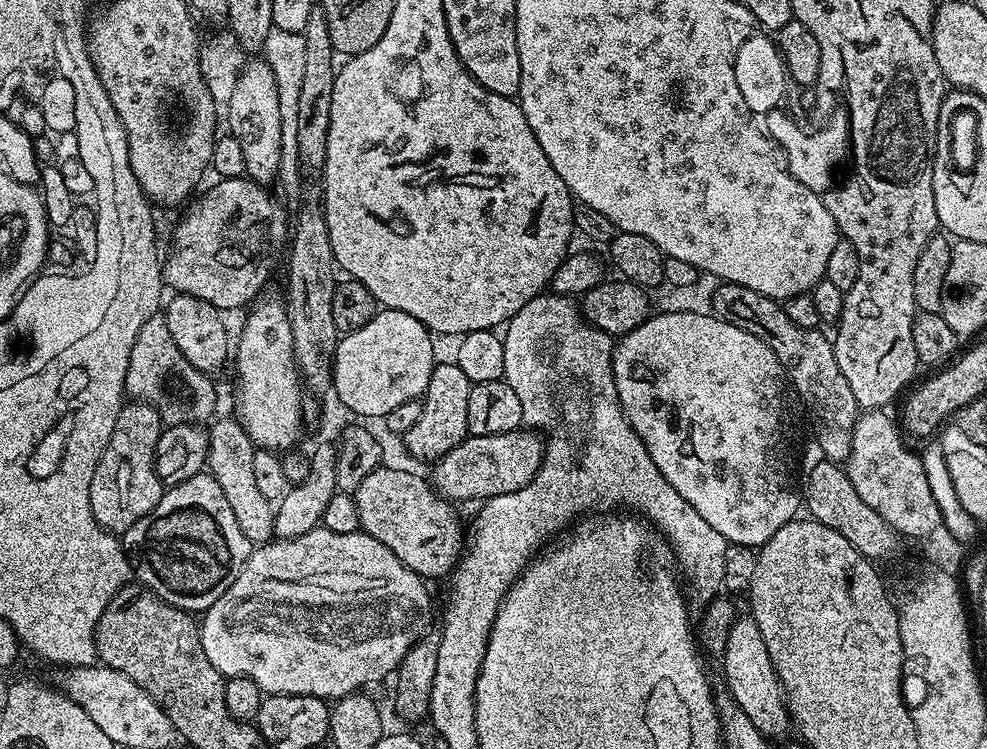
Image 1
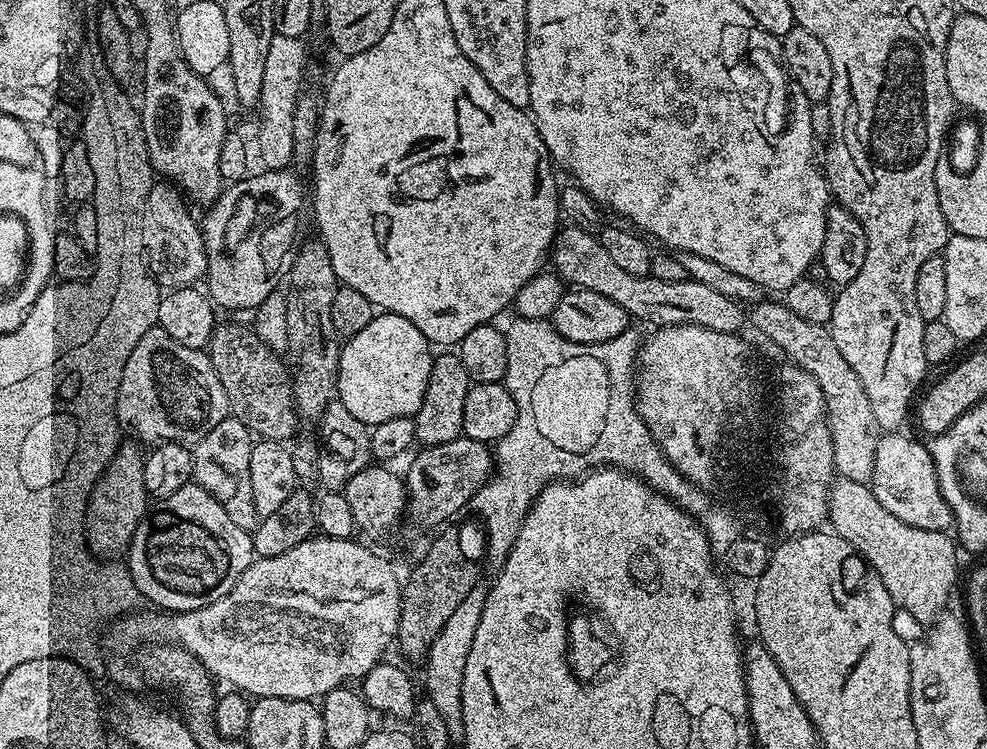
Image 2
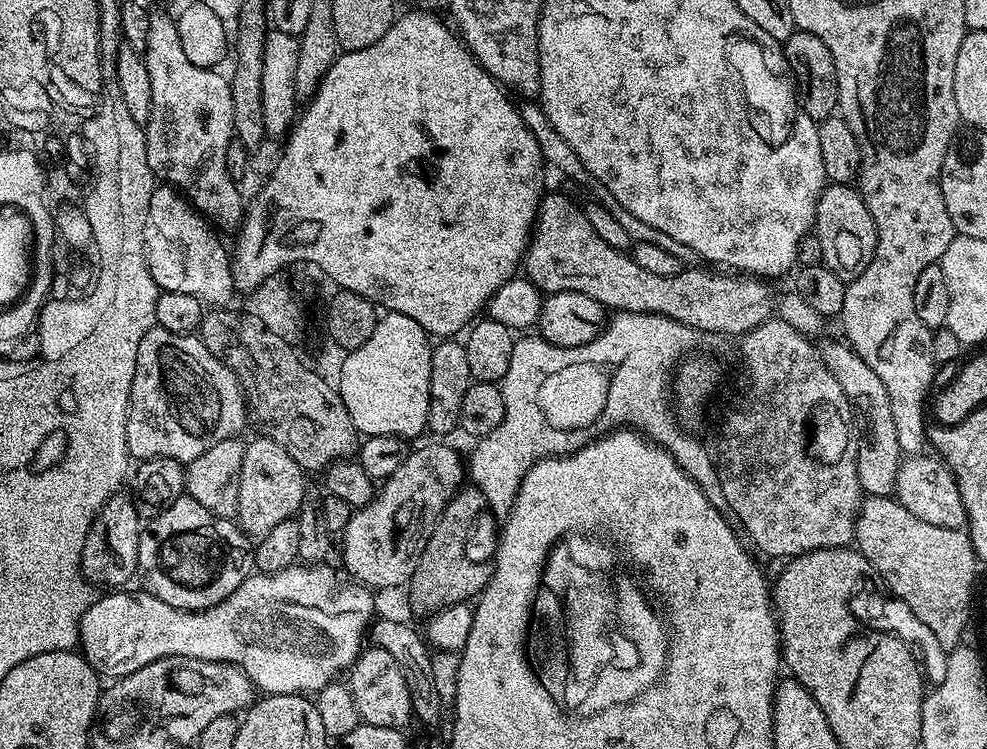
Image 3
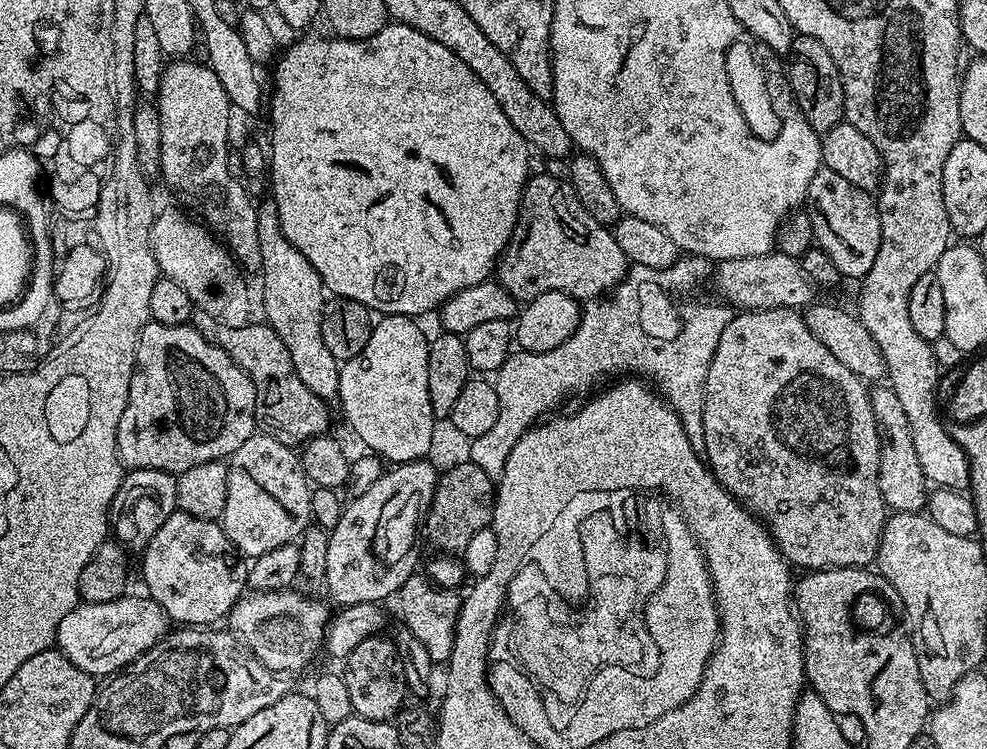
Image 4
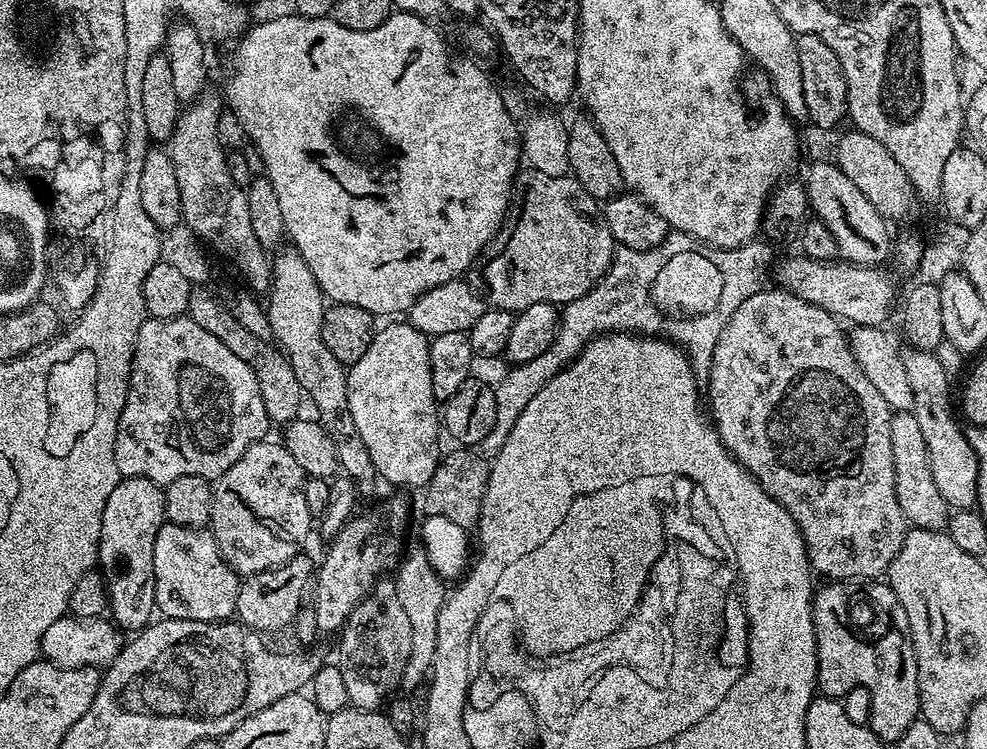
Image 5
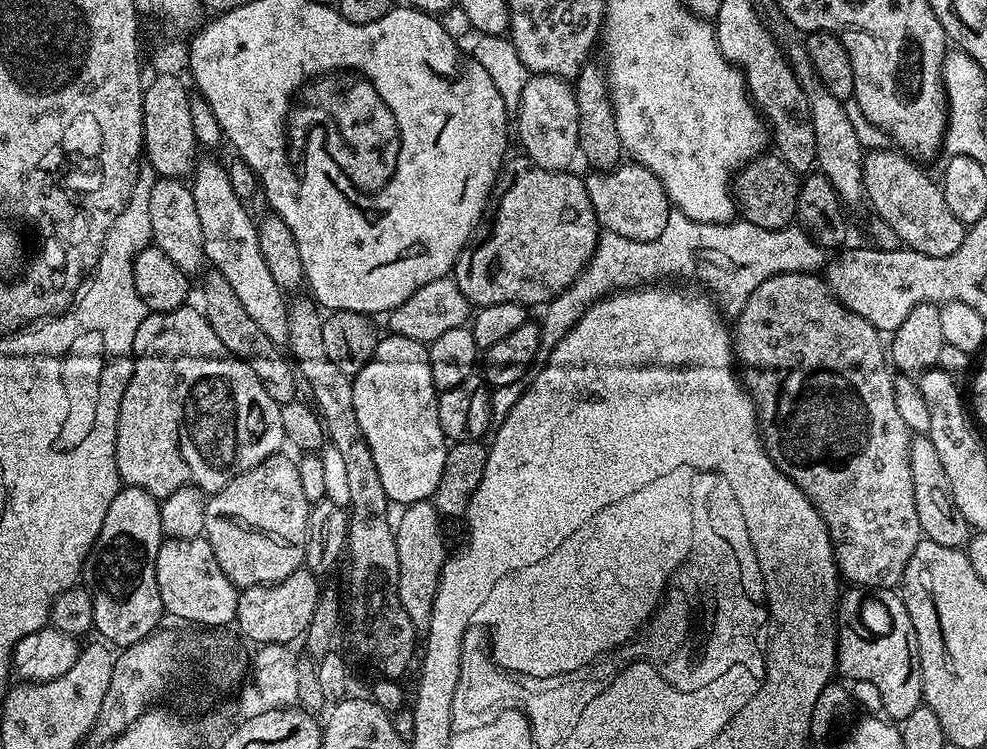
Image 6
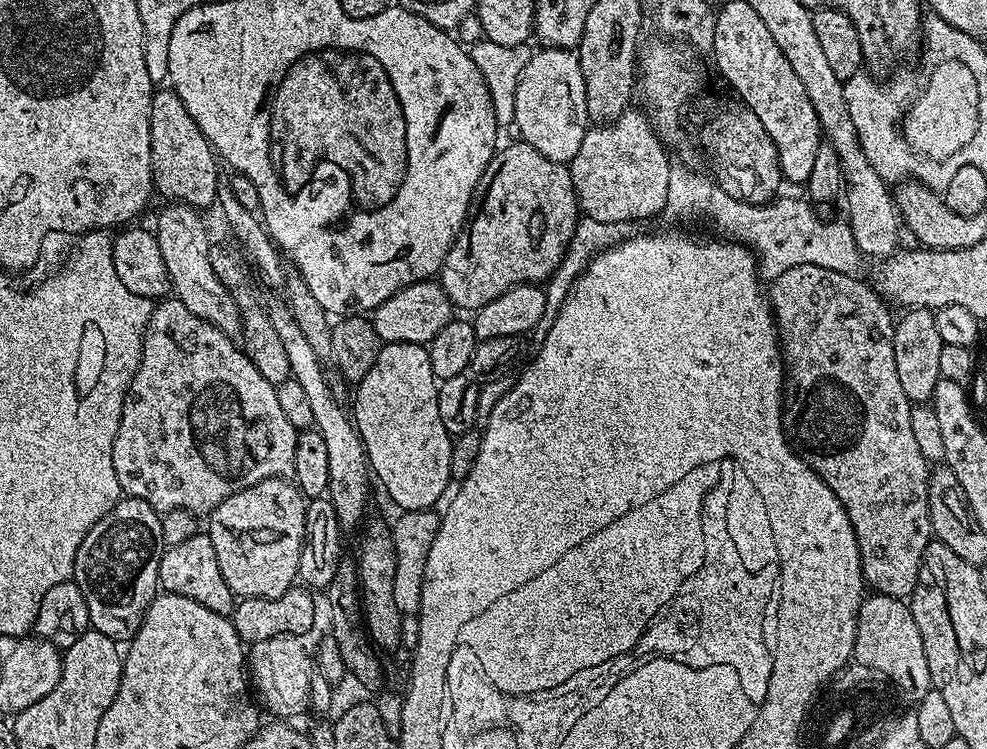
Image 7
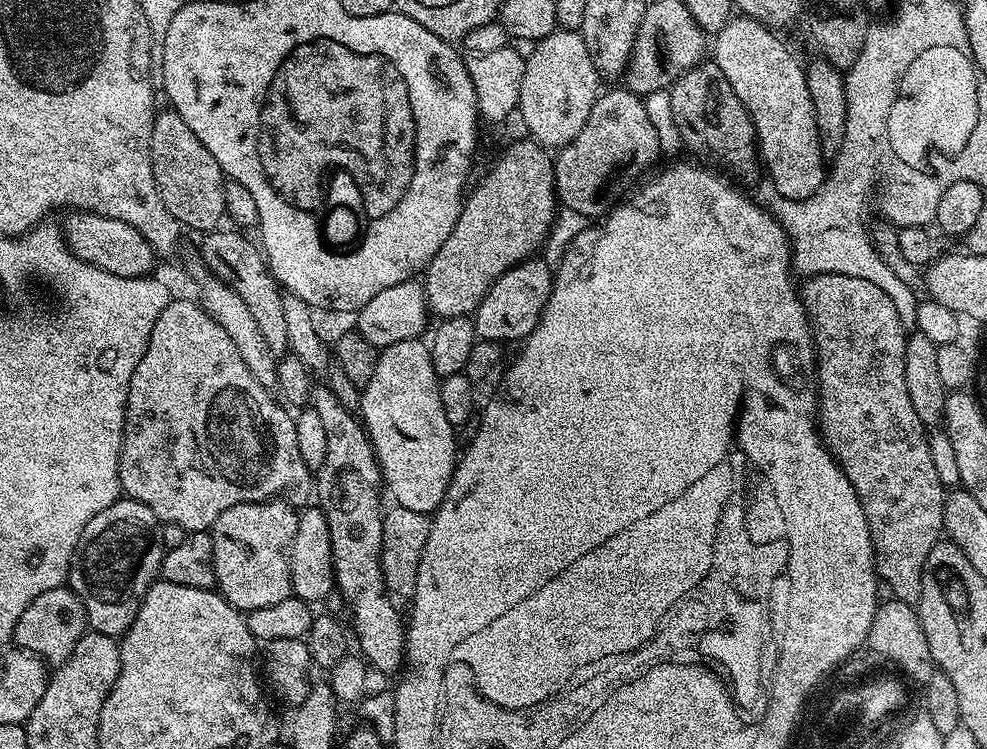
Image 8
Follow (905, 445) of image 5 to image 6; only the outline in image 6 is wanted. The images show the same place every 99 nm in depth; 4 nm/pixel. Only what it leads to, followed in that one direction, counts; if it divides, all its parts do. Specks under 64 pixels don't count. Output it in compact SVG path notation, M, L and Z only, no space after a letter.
M916 434L910 439L910 478L914 481L914 506L918 509L921 533L938 542L938 546L963 549L968 543L970 529L966 518L958 514L958 506L954 506L954 494L946 479L946 469L942 467L938 449L927 434Z

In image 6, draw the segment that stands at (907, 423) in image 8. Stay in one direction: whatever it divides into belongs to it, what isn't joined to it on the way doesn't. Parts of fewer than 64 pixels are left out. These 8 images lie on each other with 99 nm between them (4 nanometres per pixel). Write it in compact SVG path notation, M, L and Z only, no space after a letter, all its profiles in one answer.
M783 272L766 278L766 282L762 282L762 286L754 290L754 294L750 294L740 315L735 317L732 332L734 356L742 369L743 383L752 393L752 400L756 403L756 420L760 423L760 437L768 456L774 462L774 466L778 466L778 470L782 470L782 474L786 474L786 478L793 480L806 494L806 498L810 498L810 502L826 522L832 539L832 549L836 555L836 566L840 569L841 577L849 585L863 586L865 589L869 588L868 590L895 589L904 581L906 562L910 562L910 554L914 554L914 546L918 546L918 542L922 539L918 509L914 506L914 481L910 478L910 433L906 422L902 422L898 414L898 406L894 402L896 385L894 372L886 355L885 341L883 344L880 340L883 340L882 333L877 328L870 326L866 318L852 312L842 301L837 300L829 292L827 283L819 275L811 272Z

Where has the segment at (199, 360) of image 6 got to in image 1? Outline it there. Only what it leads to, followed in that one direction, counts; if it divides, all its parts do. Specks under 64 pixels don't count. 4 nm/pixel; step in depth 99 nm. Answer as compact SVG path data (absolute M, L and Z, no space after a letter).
M162 314L151 316L146 326L138 330L138 338L134 338L134 350L130 350L130 366L126 366L124 391L133 401L149 404L158 410L165 425L203 425L216 408L216 388L212 380L209 373L186 362L186 354L174 346L174 338L170 338L168 323Z

